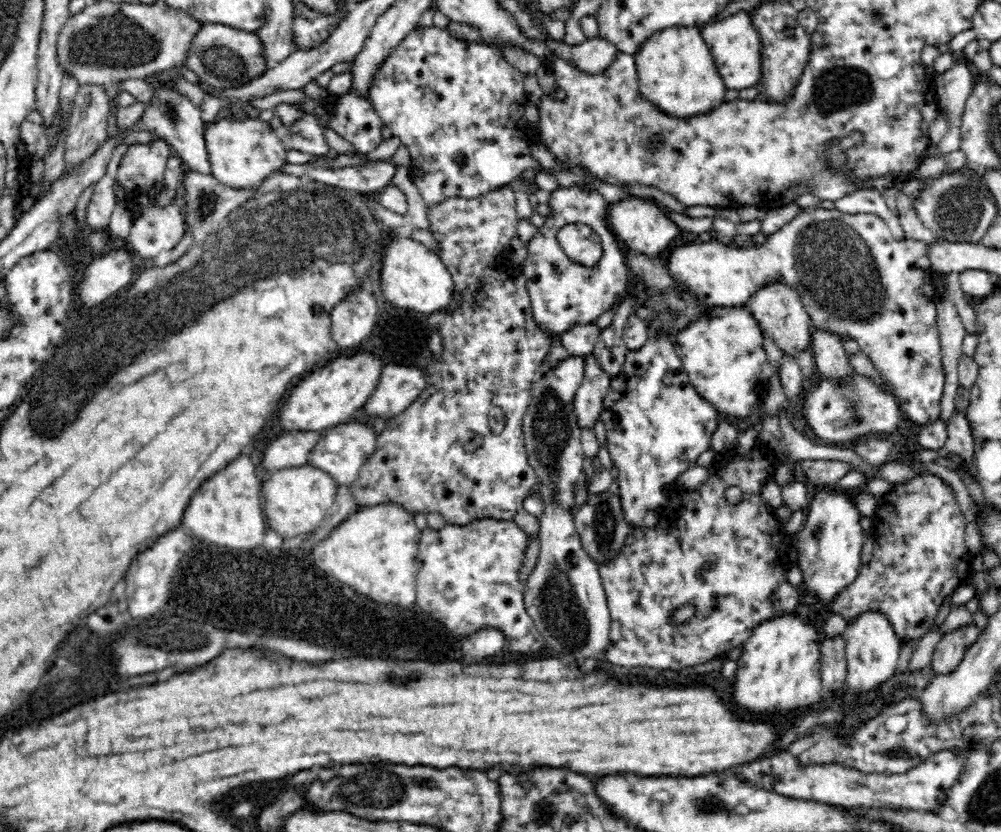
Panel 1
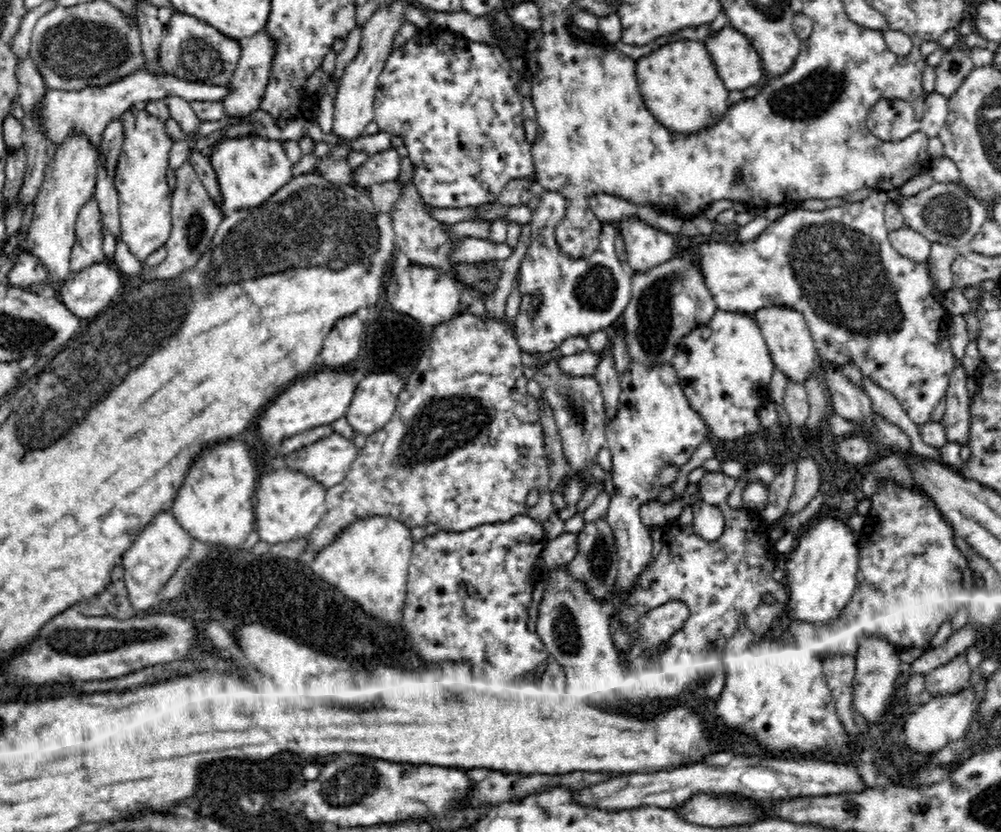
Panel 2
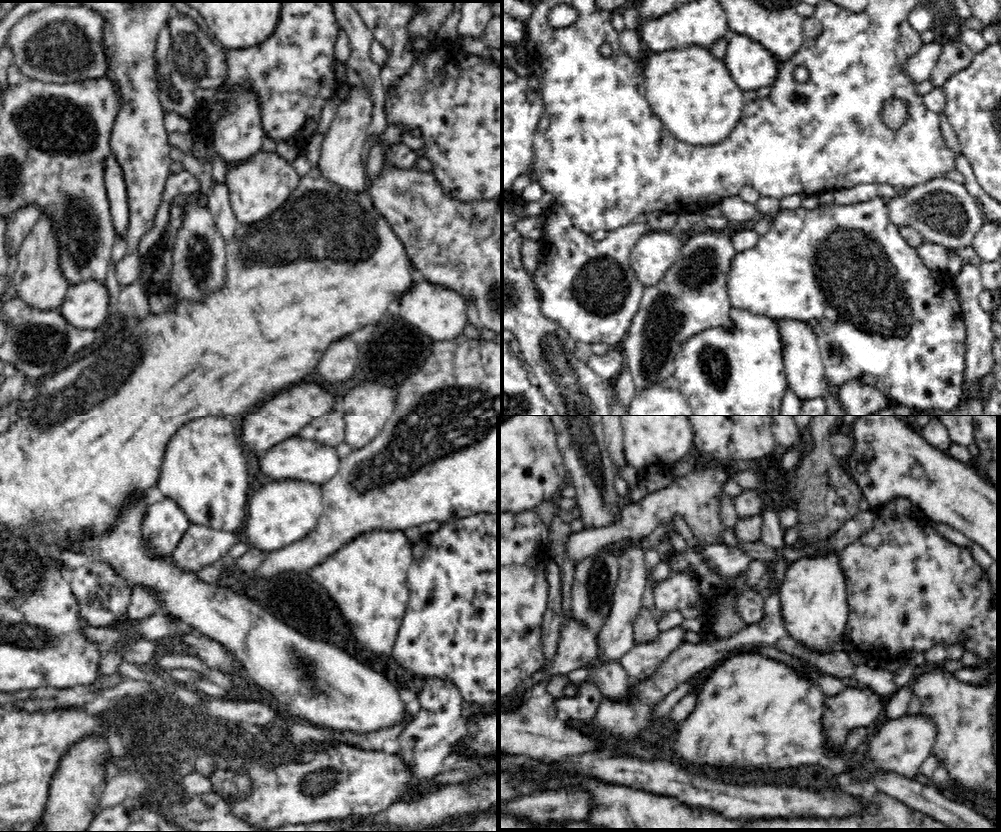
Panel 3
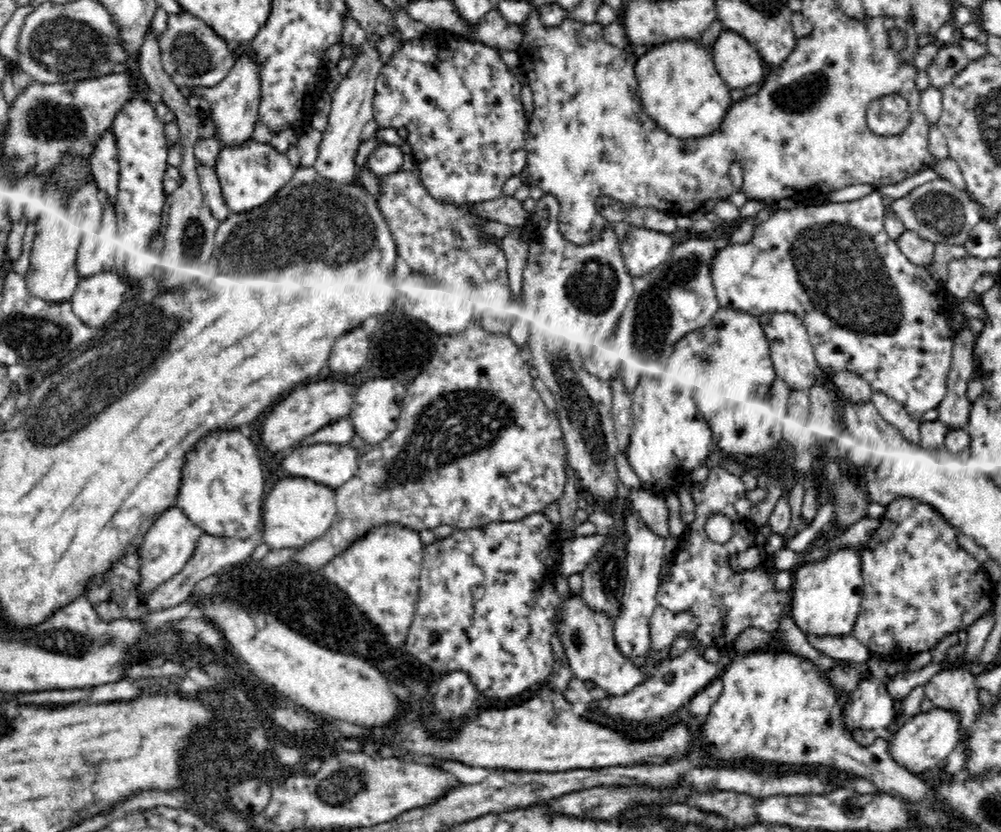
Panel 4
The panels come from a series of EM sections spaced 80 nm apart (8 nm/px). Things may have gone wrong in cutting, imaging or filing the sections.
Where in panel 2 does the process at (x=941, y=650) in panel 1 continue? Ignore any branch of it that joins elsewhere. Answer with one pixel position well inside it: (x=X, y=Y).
(x=948, y=679)

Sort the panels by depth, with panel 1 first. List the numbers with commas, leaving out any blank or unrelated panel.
1, 2, 4, 3

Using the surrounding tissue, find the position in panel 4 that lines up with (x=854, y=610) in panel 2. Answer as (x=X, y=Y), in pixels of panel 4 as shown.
(x=864, y=610)

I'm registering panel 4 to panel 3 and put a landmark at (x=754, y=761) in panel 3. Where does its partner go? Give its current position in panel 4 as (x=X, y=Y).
(x=765, y=767)

